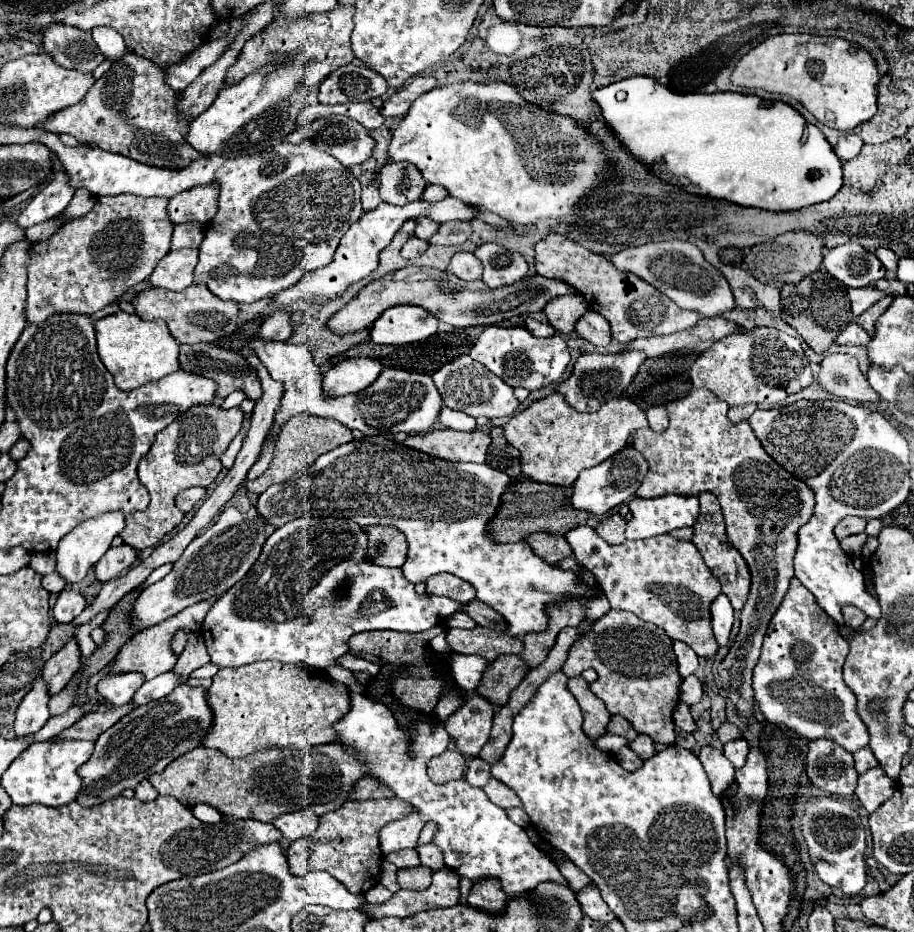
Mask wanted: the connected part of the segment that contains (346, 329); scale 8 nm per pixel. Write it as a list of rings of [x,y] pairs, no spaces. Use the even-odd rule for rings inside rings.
[[[407,266],[395,272],[389,272],[387,276],[369,282],[365,288],[361,288],[355,298],[345,304],[337,314],[333,314],[327,320],[327,330],[331,334],[355,334],[359,330],[369,328],[377,316],[383,314],[383,310],[397,306],[397,304],[415,304],[431,312],[437,320],[447,322],[455,328],[467,328],[467,326],[489,326],[497,324],[505,318],[519,316],[519,314],[533,314],[543,310],[543,306],[559,296],[559,294],[575,294],[577,290],[565,286],[563,282],[543,278],[543,276],[531,276],[523,278],[521,282],[515,282],[513,286],[503,286],[491,290],[483,280],[461,280],[449,272],[437,270],[437,268],[417,268]]]

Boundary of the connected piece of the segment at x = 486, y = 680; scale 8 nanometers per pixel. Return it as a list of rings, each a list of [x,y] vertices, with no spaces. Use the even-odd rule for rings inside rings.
[[[503,654],[493,660],[483,674],[483,680],[477,688],[477,694],[487,698],[491,704],[505,706],[509,694],[521,684],[525,674],[529,672],[529,664],[519,654]]]

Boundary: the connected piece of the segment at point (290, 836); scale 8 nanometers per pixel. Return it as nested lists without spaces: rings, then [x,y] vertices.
[[[297,810],[291,814],[283,814],[273,822],[273,826],[283,834],[285,840],[295,842],[297,838],[303,838],[307,834],[313,834],[319,826],[319,818],[313,814],[313,810]]]

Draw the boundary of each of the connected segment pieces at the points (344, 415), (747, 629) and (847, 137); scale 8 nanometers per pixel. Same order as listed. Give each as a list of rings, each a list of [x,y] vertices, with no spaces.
[[[251,338],[247,342],[247,348],[261,360],[261,364],[269,370],[269,374],[275,380],[283,382],[285,394],[281,398],[281,408],[275,414],[275,424],[271,428],[273,436],[265,442],[259,460],[249,470],[245,482],[257,478],[269,466],[271,456],[273,456],[271,454],[273,452],[273,442],[275,442],[281,426],[295,414],[309,412],[309,414],[315,414],[315,416],[333,418],[333,420],[341,422],[343,426],[347,426],[351,430],[359,430],[365,436],[397,434],[397,432],[421,434],[421,432],[427,432],[435,424],[435,420],[439,416],[439,410],[443,406],[443,400],[441,400],[441,396],[439,396],[439,392],[437,392],[437,388],[435,388],[429,374],[407,372],[407,370],[397,370],[397,368],[383,368],[379,378],[369,388],[361,390],[361,394],[349,394],[345,398],[323,398],[321,370],[315,366],[309,350],[303,344]]]
[[[693,390],[689,396],[669,402],[669,428],[665,432],[639,428],[631,432],[629,446],[641,452],[649,462],[649,472],[643,478],[637,496],[695,496],[713,492],[725,516],[727,538],[741,552],[751,570],[753,584],[749,600],[741,610],[739,634],[717,668],[727,698],[737,708],[743,724],[749,726],[755,718],[751,672],[759,660],[767,624],[779,608],[789,588],[789,580],[795,574],[793,556],[797,548],[797,532],[813,514],[815,492],[763,450],[747,422],[731,424],[727,420],[727,410],[729,406],[715,398],[713,392]]]
[[[843,134],[837,142],[837,156],[845,162],[845,160],[851,160],[855,158],[859,152],[861,152],[861,146],[863,146],[863,140],[857,136],[857,134]]]

